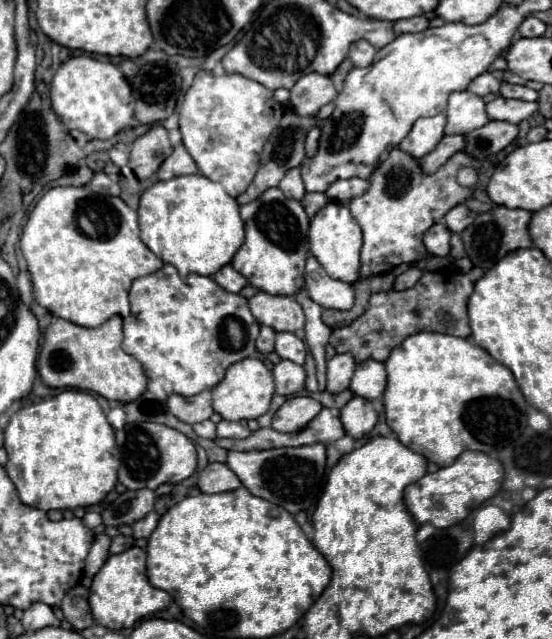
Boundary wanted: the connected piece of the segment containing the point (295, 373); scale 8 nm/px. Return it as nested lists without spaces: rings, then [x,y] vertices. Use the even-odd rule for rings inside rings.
[[[281,361],[273,367],[275,377],[275,393],[283,397],[291,397],[305,387],[305,369],[295,365],[293,361]]]

